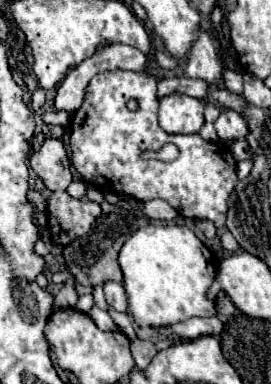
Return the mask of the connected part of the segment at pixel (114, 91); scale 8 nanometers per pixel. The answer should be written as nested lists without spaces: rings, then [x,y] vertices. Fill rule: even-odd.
[[[122,69],[96,75],[88,85],[84,105],[72,115],[70,129],[72,165],[84,181],[96,183],[100,191],[126,193],[138,201],[158,197],[188,219],[210,219],[218,229],[224,227],[226,201],[238,183],[236,161],[222,143],[218,147],[200,135],[168,135],[158,125],[158,97],[152,77]],[[130,99],[138,101],[136,111],[126,107]],[[166,143],[174,143],[180,149],[176,161],[164,163],[140,157],[144,149],[160,151]]]

